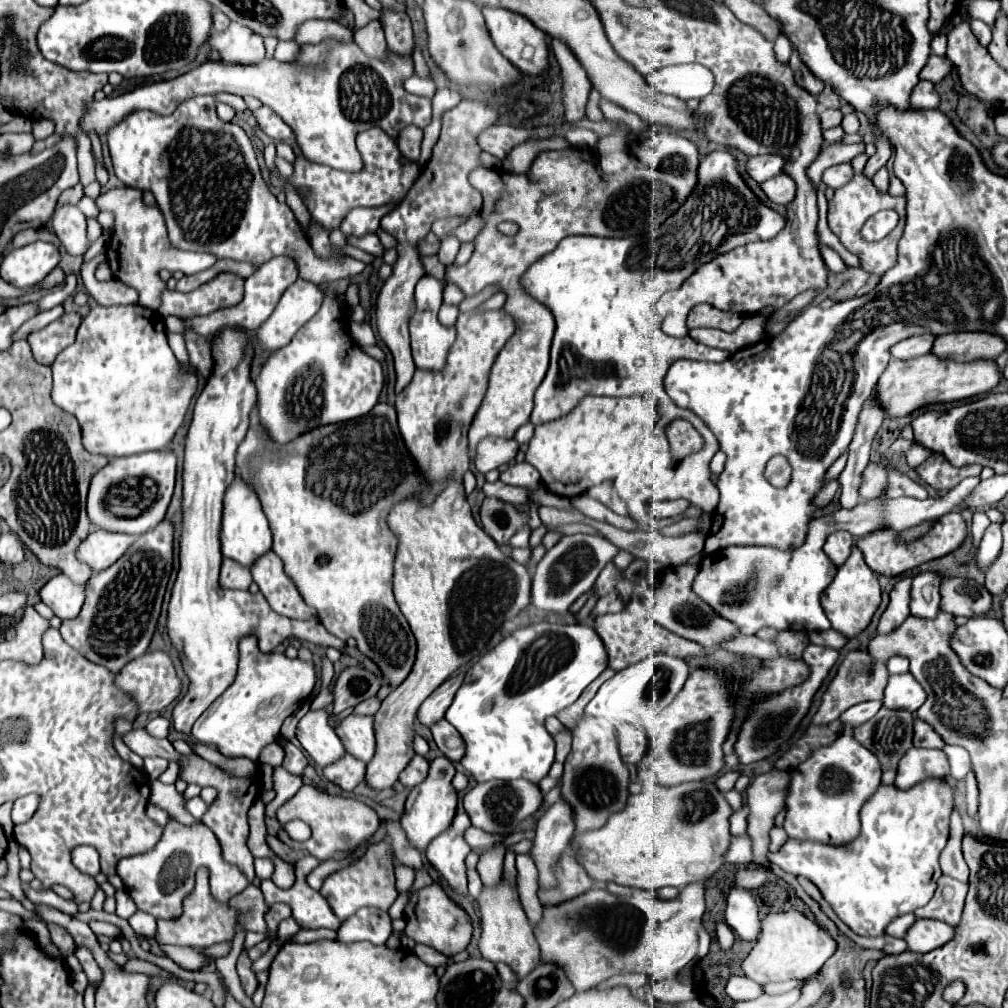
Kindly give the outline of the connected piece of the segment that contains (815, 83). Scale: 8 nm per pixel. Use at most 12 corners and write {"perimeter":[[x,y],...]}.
{"perimeter":[[793,50],[789,66],[801,88],[817,96],[823,82],[815,78]]}

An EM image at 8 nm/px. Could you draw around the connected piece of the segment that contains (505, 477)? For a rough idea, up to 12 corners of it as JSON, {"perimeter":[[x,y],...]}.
{"perimeter":[[527,462],[509,466],[499,480],[527,490],[541,488],[539,472]]}

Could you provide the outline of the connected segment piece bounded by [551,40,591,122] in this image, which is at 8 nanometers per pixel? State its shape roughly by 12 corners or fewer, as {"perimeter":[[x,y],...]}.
{"perimeter":[[561,40],[551,46],[565,72],[565,118],[585,116],[591,88],[577,58]]}

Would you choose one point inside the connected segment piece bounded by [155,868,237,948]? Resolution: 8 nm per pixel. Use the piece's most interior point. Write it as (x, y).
(203, 922)

